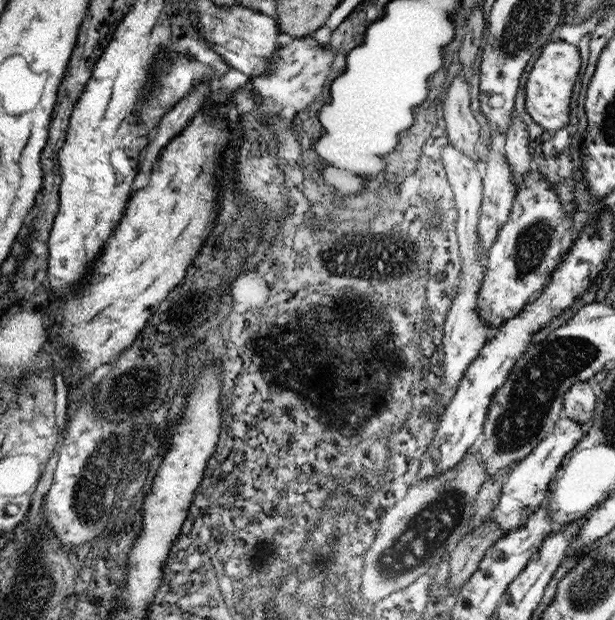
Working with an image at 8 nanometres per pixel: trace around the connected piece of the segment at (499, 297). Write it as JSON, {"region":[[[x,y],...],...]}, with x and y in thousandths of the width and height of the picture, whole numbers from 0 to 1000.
{"region":[[[867,268],[841,303],[826,355],[811,371],[807,387],[792,406],[792,437],[777,469],[777,492],[774,492],[777,513],[787,519],[787,526],[810,532],[823,518],[837,513],[859,492],[862,479],[881,469],[891,458],[901,434],[932,395],[932,344],[919,340],[909,313]]]}

